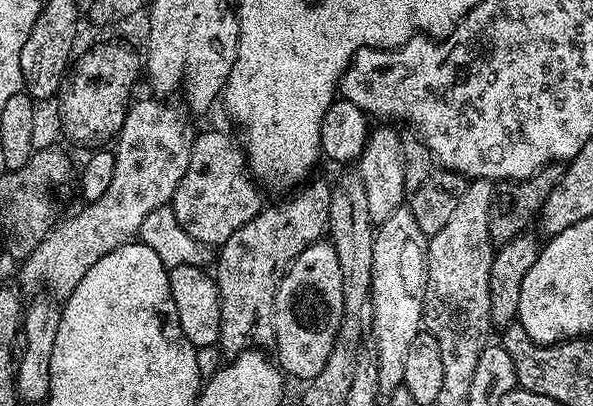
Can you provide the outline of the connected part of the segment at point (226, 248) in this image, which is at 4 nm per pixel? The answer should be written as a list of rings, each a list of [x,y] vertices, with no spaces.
[[[312,181],[302,184],[290,201],[262,208],[219,247],[215,280],[221,300],[219,349],[229,353],[225,355],[246,353],[248,349],[265,351],[274,344],[275,295],[281,276],[303,250],[322,240],[329,228],[330,182]]]

